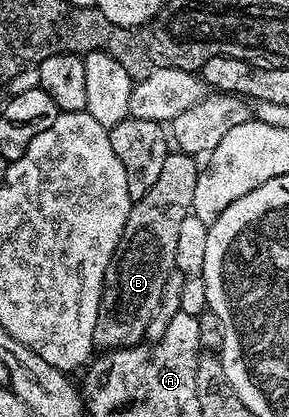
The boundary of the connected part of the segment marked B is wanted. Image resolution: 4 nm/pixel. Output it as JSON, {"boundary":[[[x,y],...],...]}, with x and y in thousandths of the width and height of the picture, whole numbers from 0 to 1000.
{"boundary":[[[585,365],[547,432],[478,480],[457,489],[429,564],[415,571],[415,590],[401,614],[374,638],[353,691],[353,719],[339,729],[339,777],[325,777],[325,832],[349,842],[405,839],[439,830],[481,830],[502,818],[505,777],[519,777],[519,758],[547,748],[547,719],[561,719],[561,691],[599,664],[609,647],[602,604],[616,597],[616,547],[630,528],[664,511],[671,480],[671,441],[685,441],[696,400],[678,398],[682,381],[657,369]]]}

